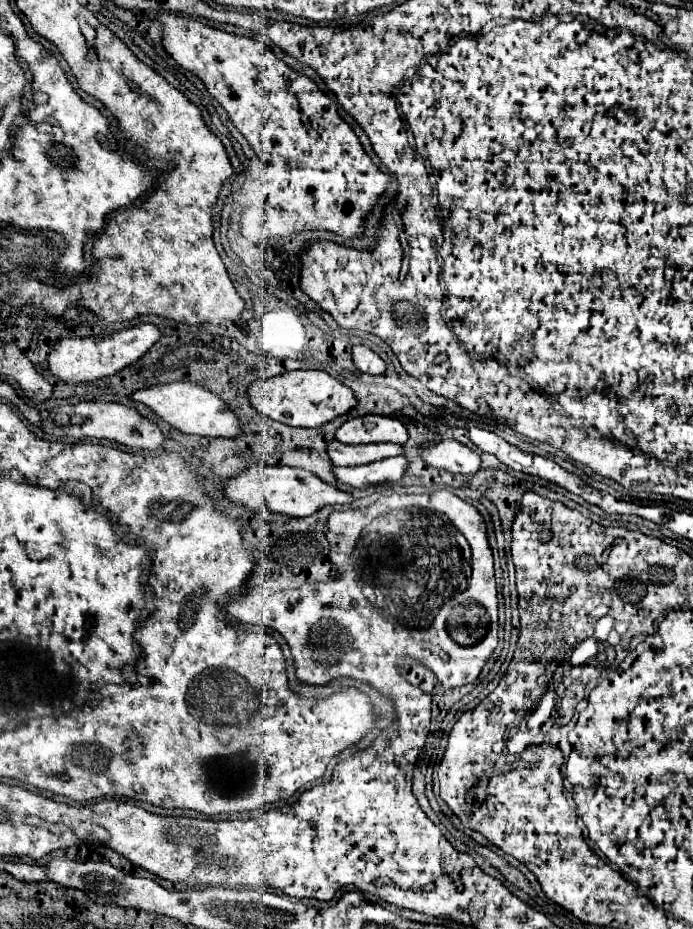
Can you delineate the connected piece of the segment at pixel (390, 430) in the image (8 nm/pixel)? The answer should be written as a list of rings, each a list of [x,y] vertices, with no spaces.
[[[364,415],[350,417],[338,431],[336,439],[344,445],[364,445],[364,443],[406,443],[406,427],[386,415]]]

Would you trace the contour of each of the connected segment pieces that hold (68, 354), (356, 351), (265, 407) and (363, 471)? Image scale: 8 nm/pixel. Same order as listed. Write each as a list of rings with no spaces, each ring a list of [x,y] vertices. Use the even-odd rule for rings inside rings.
[[[140,323],[136,327],[116,331],[112,335],[104,337],[72,337],[62,339],[54,345],[54,349],[48,355],[50,371],[60,377],[66,383],[82,383],[82,381],[94,381],[108,375],[114,375],[128,367],[130,363],[138,361],[156,341],[160,339],[160,331],[152,323]]]
[[[358,345],[352,349],[352,359],[354,359],[354,365],[364,373],[382,375],[386,371],[386,363],[372,349],[364,345]]]
[[[290,371],[270,379],[254,381],[248,397],[258,411],[292,427],[320,427],[336,417],[350,415],[356,407],[354,391],[326,371]]]
[[[400,455],[364,467],[336,467],[336,479],[358,489],[368,489],[388,481],[400,481],[408,471],[408,463],[408,457]]]

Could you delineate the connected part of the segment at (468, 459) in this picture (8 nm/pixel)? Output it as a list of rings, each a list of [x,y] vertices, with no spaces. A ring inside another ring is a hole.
[[[454,439],[440,441],[440,443],[432,445],[432,447],[422,445],[420,455],[428,465],[434,465],[434,467],[450,471],[450,473],[472,475],[482,465],[482,459],[474,449],[462,445],[462,443],[454,441]]]

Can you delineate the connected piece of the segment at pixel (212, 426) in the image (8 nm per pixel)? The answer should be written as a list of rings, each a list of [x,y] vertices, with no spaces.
[[[168,383],[168,385],[152,385],[142,391],[132,393],[134,401],[148,405],[158,417],[168,421],[174,429],[188,433],[188,435],[202,435],[202,437],[240,437],[242,423],[236,413],[208,387],[198,383]]]

